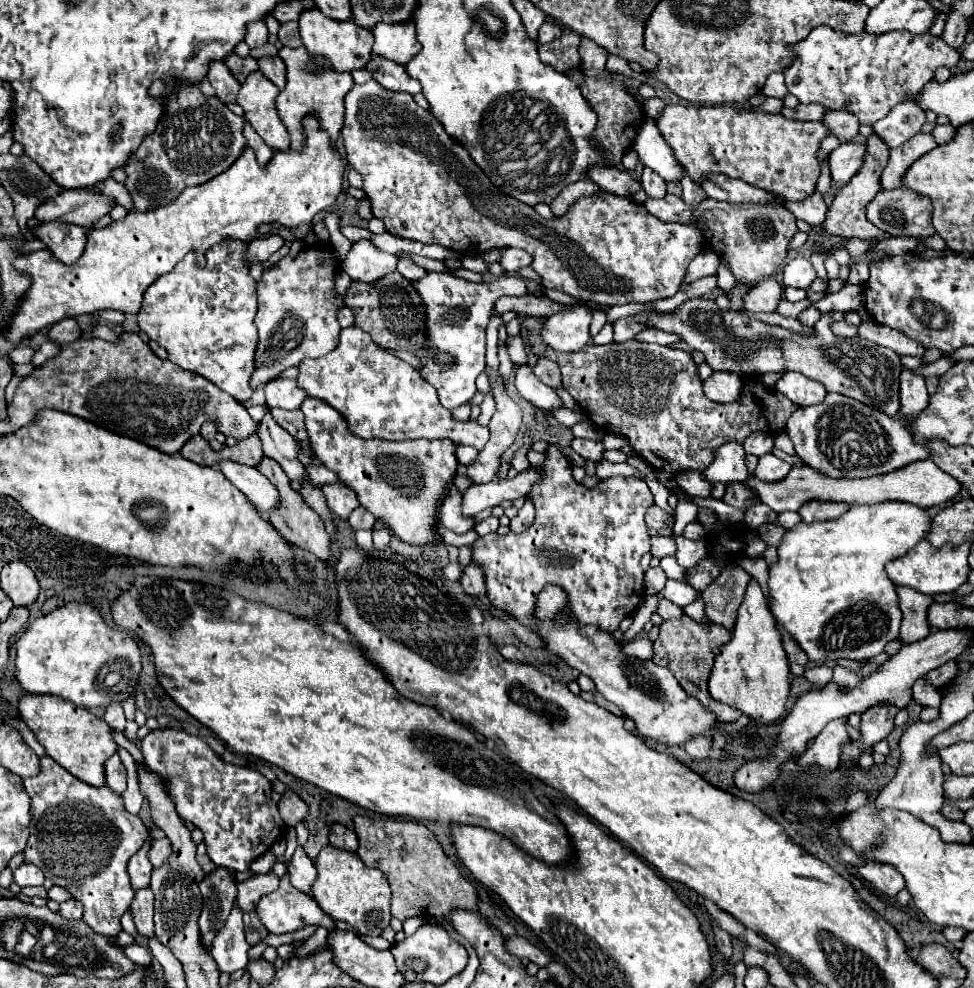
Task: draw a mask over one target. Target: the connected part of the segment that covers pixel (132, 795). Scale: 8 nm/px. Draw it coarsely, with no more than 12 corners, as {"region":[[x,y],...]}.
{"region":[[118,747],[118,755],[128,769],[128,787],[122,793],[124,809],[136,815],[144,795],[138,785],[136,765],[130,753]]}

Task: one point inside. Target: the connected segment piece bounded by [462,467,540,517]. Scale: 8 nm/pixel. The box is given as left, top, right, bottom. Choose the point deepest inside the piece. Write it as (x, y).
(476, 498)

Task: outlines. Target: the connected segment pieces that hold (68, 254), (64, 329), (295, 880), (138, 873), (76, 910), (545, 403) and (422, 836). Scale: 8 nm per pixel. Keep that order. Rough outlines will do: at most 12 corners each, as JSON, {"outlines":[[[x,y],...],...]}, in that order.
{"outlines":[[[50,221],[30,229],[62,265],[86,247],[86,229]],[[76,319],[58,321],[48,335],[54,343],[72,343],[82,337]],[[296,847],[292,861],[286,863],[290,883],[312,895],[316,879],[312,859]],[[150,841],[128,861],[132,889],[150,885],[152,865],[148,861]],[[76,899],[60,903],[64,919],[82,919],[82,905]],[[528,365],[516,371],[520,397],[550,413],[562,407],[546,387]],[[356,815],[358,857],[392,915],[476,909],[476,889],[428,827]]]}

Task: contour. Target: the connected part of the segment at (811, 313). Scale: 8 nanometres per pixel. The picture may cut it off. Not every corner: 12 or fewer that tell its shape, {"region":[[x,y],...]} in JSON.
{"region":[[814,307],[802,311],[797,317],[803,325],[813,327],[821,317]]}

